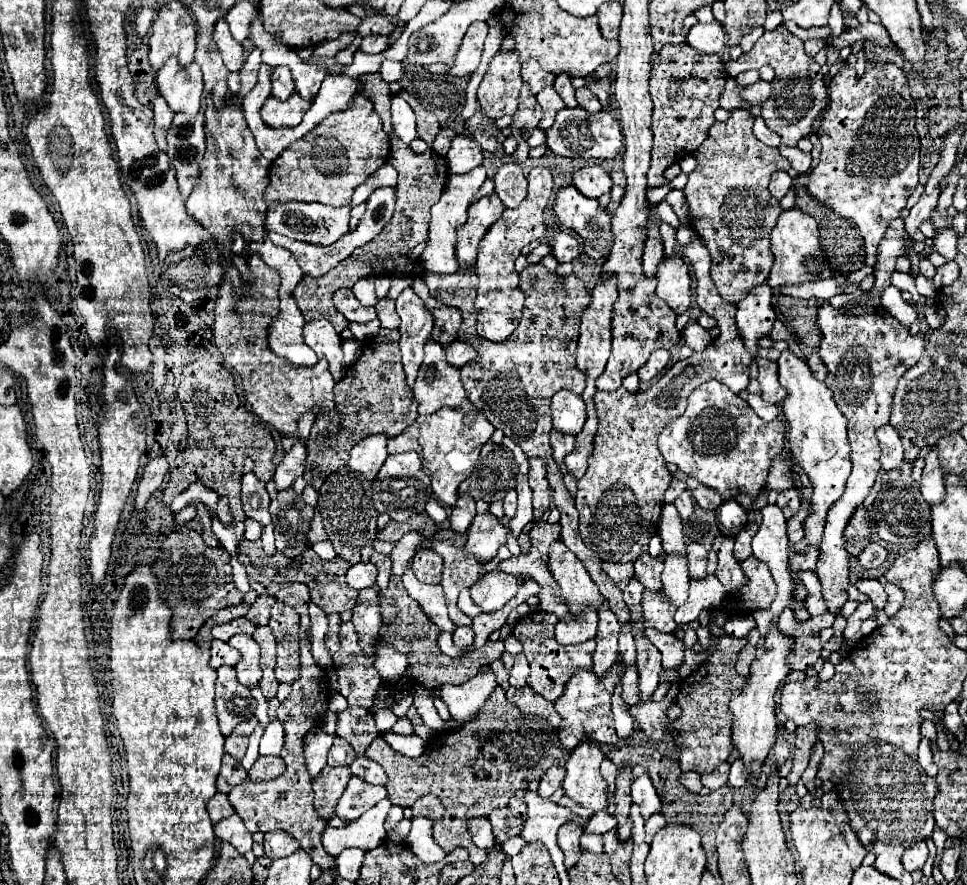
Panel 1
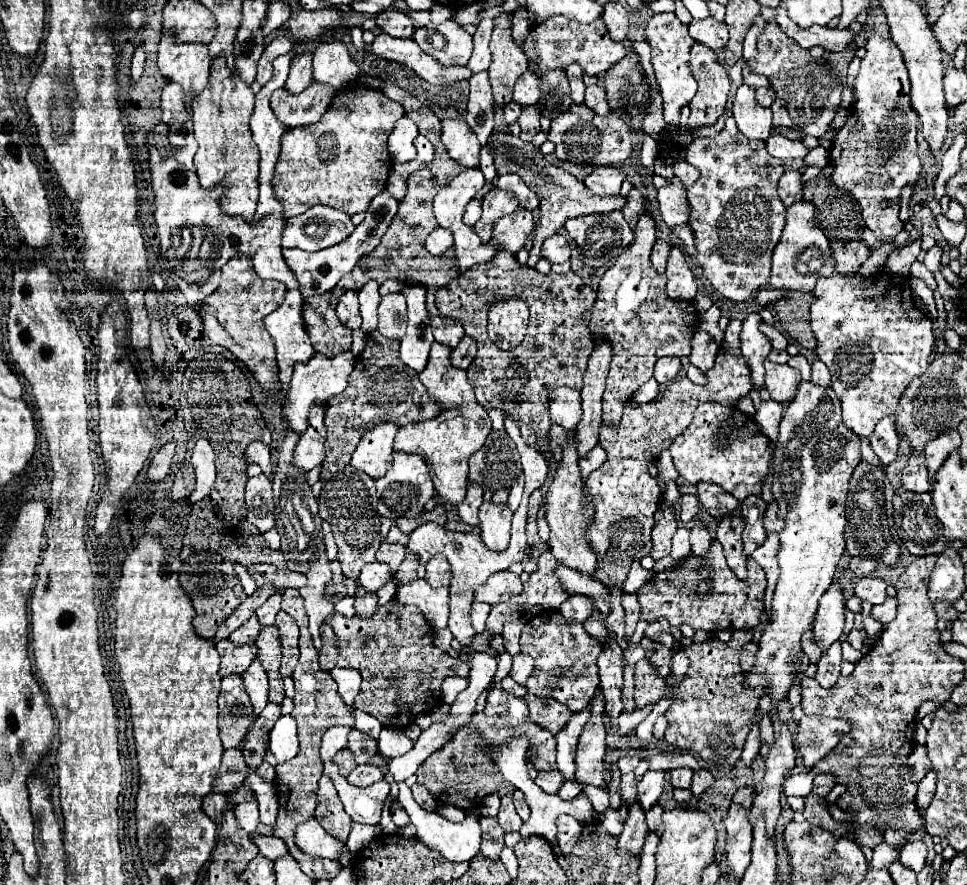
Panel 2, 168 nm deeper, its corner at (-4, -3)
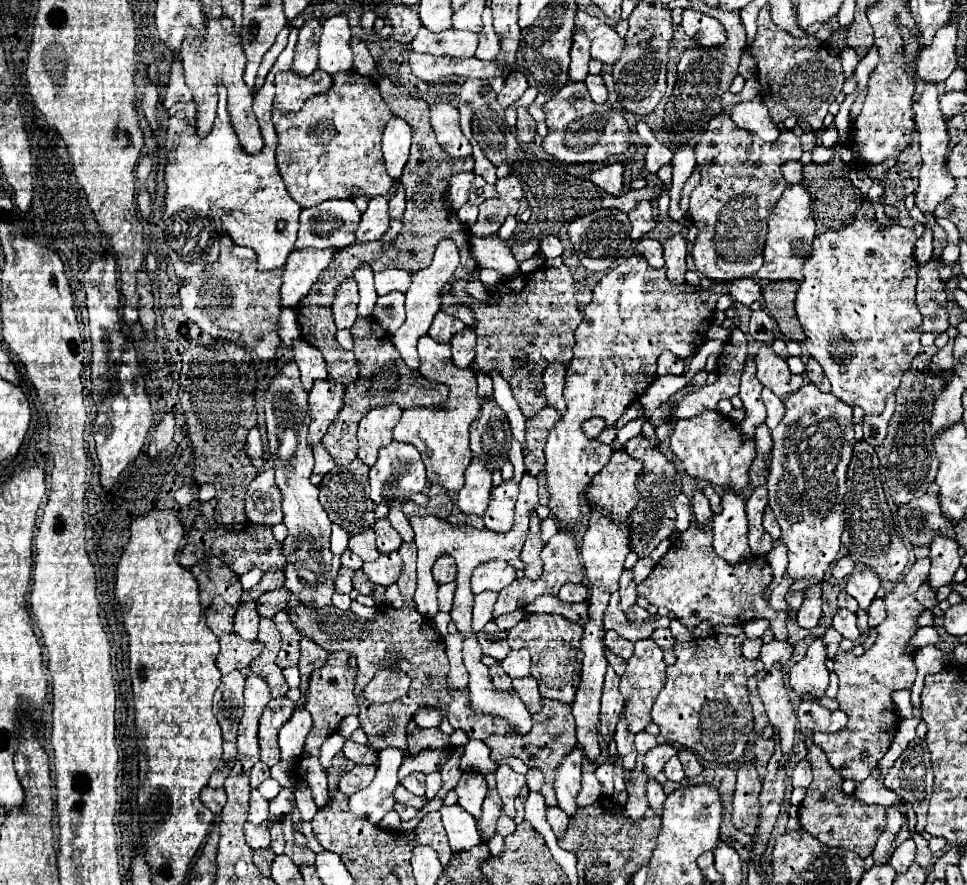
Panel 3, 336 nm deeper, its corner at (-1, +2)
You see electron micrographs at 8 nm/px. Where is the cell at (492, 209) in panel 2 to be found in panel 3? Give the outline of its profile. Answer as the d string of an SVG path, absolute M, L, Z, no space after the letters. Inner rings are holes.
M510 174L506 178L500 178L496 184L496 198L488 198L484 200L478 208L478 220L476 224L470 228L472 234L476 236L490 236L496 234L498 228L502 226L502 222L506 220L506 216L516 216L518 208L520 208L520 198L524 196L522 184L518 180L518 176Z

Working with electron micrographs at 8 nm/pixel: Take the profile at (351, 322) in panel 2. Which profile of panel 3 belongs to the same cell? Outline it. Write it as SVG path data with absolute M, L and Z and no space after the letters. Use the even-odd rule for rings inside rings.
M346 278L334 296L332 312L338 328L352 328L356 322L356 306L358 306L358 286L354 278Z

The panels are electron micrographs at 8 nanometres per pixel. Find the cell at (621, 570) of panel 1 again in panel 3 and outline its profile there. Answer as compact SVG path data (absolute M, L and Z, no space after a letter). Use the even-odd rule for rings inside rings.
M638 558L638 562L636 562L636 564L634 564L634 568L630 570L630 572L632 572L634 582L636 582L636 584L640 584L642 580L646 580L646 578L648 578L648 574L652 572L652 568L654 568L654 562L652 562L650 558Z

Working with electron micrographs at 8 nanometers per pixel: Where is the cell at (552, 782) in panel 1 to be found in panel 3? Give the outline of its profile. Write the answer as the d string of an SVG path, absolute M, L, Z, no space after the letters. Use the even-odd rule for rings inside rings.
M530 768L528 774L526 774L526 784L530 790L540 790L542 784L544 784L544 776L540 774L540 770L536 768Z

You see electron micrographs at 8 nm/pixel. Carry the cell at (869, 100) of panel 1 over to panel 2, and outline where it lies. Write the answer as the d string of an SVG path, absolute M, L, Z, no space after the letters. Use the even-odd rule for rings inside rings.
M869 33L865 49L867 55L861 59L861 71L853 89L857 101L851 109L851 117L837 133L829 151L829 163L833 163L835 169L831 181L859 201L865 225L869 225L877 239L887 241L903 229L899 219L901 189L905 185L913 185L921 173L915 141L919 117L911 111L911 103L907 99L907 69L893 39ZM883 199L891 199L893 205L883 209L879 205Z

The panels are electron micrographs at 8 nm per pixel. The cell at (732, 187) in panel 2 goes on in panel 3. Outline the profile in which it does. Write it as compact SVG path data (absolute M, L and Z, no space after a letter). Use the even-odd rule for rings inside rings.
M718 114L708 122L708 130L694 146L702 178L690 196L688 208L692 224L698 230L692 244L692 260L696 270L708 280L732 282L758 274L768 214L772 214L786 188L780 166L790 158L798 160L802 156L800 138L792 132L782 132L780 136L784 138L762 142L752 132L738 128L728 114Z

